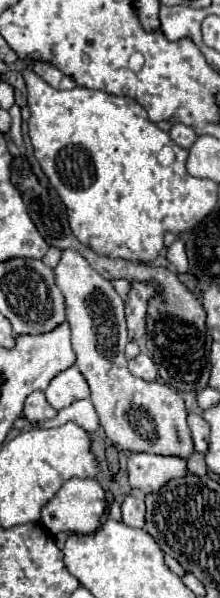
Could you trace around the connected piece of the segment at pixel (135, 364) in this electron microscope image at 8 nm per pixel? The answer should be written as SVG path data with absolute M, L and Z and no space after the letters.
M144 353L134 357L128 365L130 365L130 373L144 379L144 381L156 381L156 377L158 377L158 369L156 369L154 361Z

